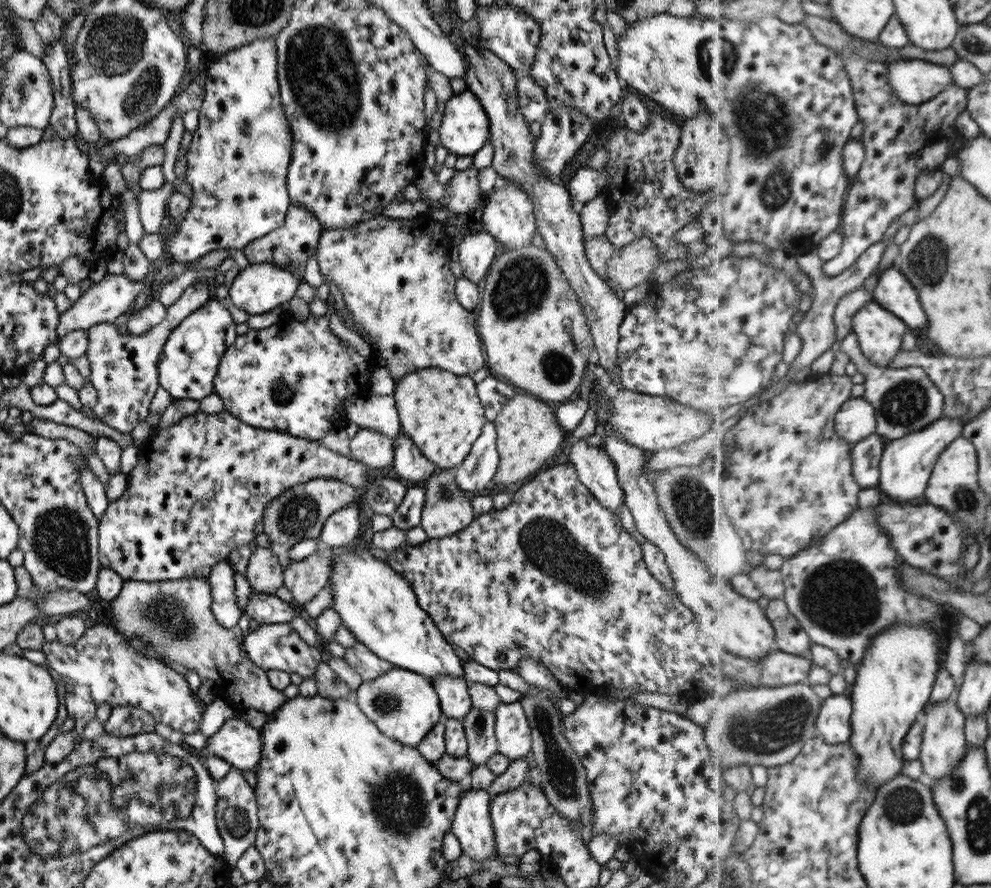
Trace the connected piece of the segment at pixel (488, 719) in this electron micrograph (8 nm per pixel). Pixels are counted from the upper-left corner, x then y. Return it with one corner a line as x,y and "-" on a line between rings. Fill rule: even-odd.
472,708
461,721
467,738
467,757
475,764
486,764
491,756
498,753
495,714

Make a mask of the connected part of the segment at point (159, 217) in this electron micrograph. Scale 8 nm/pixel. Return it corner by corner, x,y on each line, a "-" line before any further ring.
165,182
156,190
142,189
137,200
139,201
139,217
142,221
144,232
147,234
158,233
167,222
166,211
169,198
176,192
173,184

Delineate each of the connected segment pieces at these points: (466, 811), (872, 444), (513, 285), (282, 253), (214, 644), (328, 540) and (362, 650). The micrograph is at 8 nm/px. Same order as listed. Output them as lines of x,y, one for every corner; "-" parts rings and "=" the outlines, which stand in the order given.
467,789
459,798
449,830
458,838
464,856
481,867
490,857
497,856
496,841
490,816
490,796
485,790
=
880,433
866,437
854,444
853,457
857,481
864,489
879,486
881,481
881,464
888,441
=
529,245
522,249
504,250
487,272
477,315
477,333
483,344
486,368
490,375
506,379
531,396
545,402
566,402
585,379
590,352
595,349
586,315
576,293
563,276
555,258
547,251
=
289,206
285,223
278,227
276,231
266,234
262,239
248,245
243,249
244,256
249,260
249,264
270,263
276,266
293,266
297,268
297,274
304,275
306,261
310,256
314,256
317,251
319,239
323,226
311,212
303,206
=
200,578
126,580
120,594
108,603
116,627
125,636
139,636
144,643
150,643
166,657
166,665
177,673
185,675
192,670
202,679
209,678
217,687
225,688
236,702
266,715
276,712
287,699
282,691
269,683
266,671
242,654
240,645
243,645
245,633
237,625
230,629
218,626
210,610
212,594
207,581
=
359,500
334,512
326,519
319,534
319,538
324,544
328,544
331,548
352,544
360,530
358,503
=
358,641
352,648
346,649
346,655
343,658
361,676
363,681
372,680
395,667
390,662
376,656
374,652

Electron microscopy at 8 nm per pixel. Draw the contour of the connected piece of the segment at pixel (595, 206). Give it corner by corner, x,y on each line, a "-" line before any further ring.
600,192
578,210
583,226
583,239
605,235
609,225
607,196

